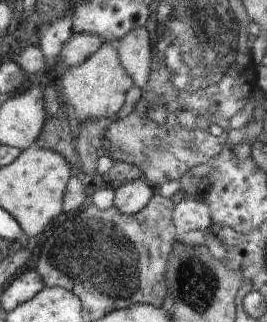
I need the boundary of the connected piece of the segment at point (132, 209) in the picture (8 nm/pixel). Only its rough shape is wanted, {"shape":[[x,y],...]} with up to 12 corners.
{"shape":[[144,179],[115,190],[113,206],[121,213],[141,211],[156,189]]}

